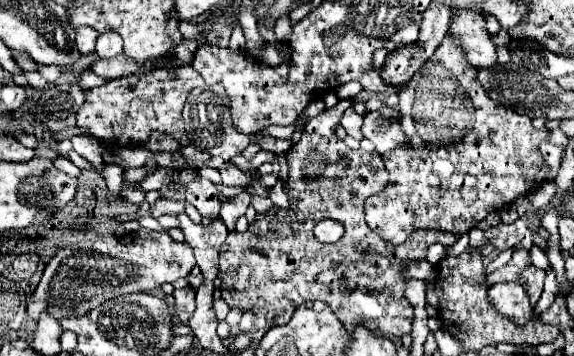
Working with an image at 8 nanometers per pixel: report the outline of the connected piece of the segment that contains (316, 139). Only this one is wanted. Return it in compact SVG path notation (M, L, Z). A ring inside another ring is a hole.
M345 98L345 100L341 100L337 106L325 110L323 114L319 114L319 116L315 116L315 118L311 118L311 120L307 122L305 130L303 130L303 138L301 138L299 144L293 146L293 150L289 152L289 156L287 156L289 178L287 178L287 182L285 182L285 192L287 192L289 198L291 198L291 208L289 208L289 210L283 210L283 208L277 208L277 206L275 206L275 210L271 210L271 212L257 214L257 220L253 222L253 226L249 226L247 232L243 232L243 234L241 234L241 232L231 232L231 234L227 236L227 240L225 240L225 244L223 244L221 250L219 250L219 254L221 254L221 256L219 256L219 270L221 270L219 278L223 280L223 288L227 288L225 294L223 294L223 300L225 300L227 304L233 302L233 304L243 310L243 312L252 311L255 315L254 331L262 330L266 332L275 324L287 324L287 322L291 320L293 312L295 312L303 302L309 302L309 300L319 298L319 300L325 300L327 304L331 304L331 308L335 310L337 318L341 320L341 324L345 326L345 330L347 330L349 334L351 334L353 328L357 328L357 326L363 326L363 328L367 328L367 330L371 330L371 332L377 332L377 334L383 334L383 336L393 336L393 338L401 338L401 336L405 336L405 334L411 334L413 306L405 300L405 282L403 282L403 278L401 278L401 264L403 264L403 262L409 262L409 260L423 260L423 258L425 258L425 252L427 252L427 246L431 246L431 244L435 244L435 242L447 244L447 234L443 234L443 232L439 232L439 230L437 230L437 232L435 232L435 230L419 230L417 236L407 238L407 242L403 242L403 246L393 246L393 244L389 244L389 242L383 242L383 240L381 240L375 232L371 232L371 228L365 224L363 204L365 204L365 200L367 200L369 196L379 194L379 192L383 190L383 186L387 186L387 170L385 170L383 160L381 160L381 156L379 156L378 152L373 151L370 153L361 148L353 151L347 147L347 144L341 144L339 138L335 136L335 126L339 124L341 114L343 114L347 108L351 108L353 104L355 104L355 98ZM327 218L337 220L337 222L341 222L341 224L345 226L343 238L341 238L339 242L335 242L335 244L323 244L323 242L319 242L319 240L313 236L313 226L315 226L317 222L321 222L321 220L327 220ZM227 278L236 278L232 286L229 284Z

